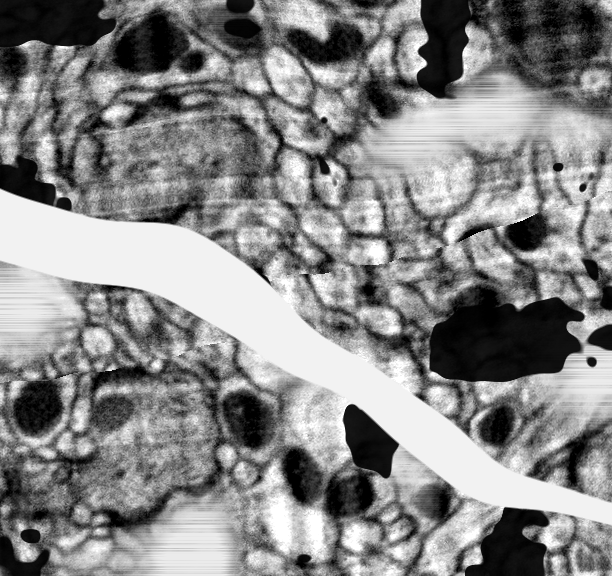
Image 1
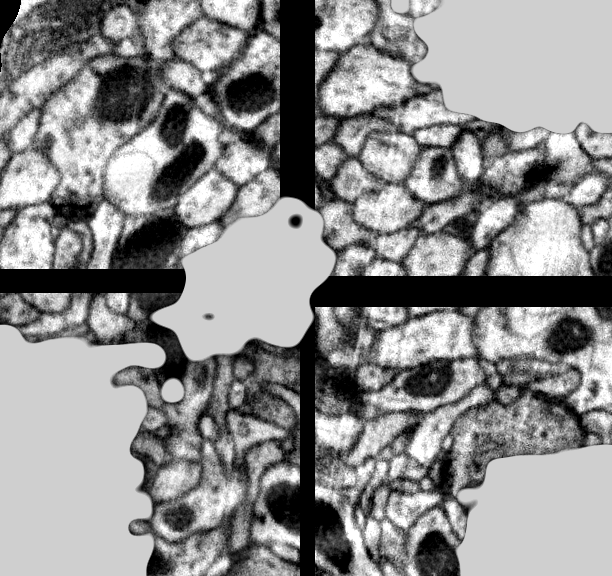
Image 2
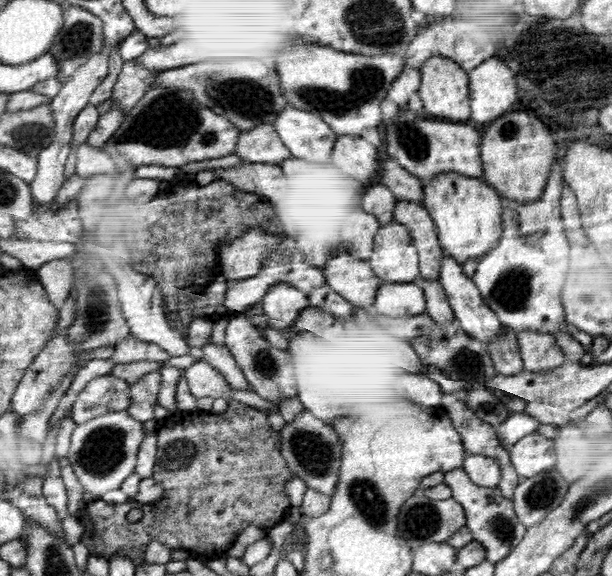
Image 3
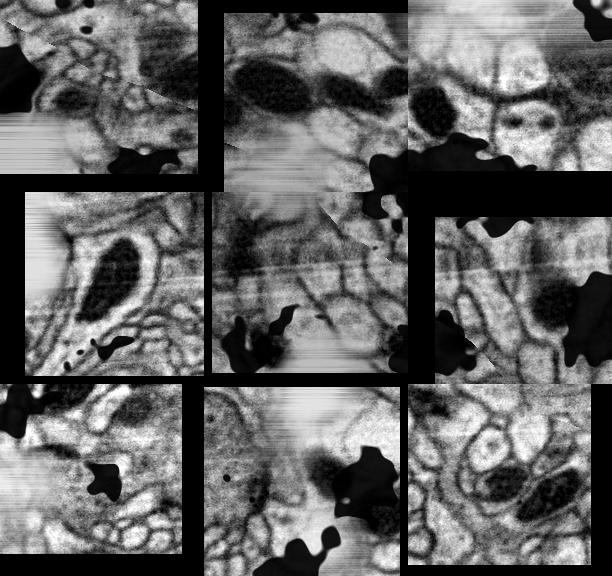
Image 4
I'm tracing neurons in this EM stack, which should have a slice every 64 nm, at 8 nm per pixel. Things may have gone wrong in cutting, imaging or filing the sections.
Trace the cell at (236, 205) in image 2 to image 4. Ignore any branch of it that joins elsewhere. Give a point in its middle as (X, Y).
(346, 178)

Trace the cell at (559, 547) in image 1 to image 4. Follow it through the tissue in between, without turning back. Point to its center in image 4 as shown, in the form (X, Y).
(564, 556)

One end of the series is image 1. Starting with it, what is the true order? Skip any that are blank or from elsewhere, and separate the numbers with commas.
1, 3, 2, 4

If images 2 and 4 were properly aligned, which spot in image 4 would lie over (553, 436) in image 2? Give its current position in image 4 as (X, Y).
(231, 493)

